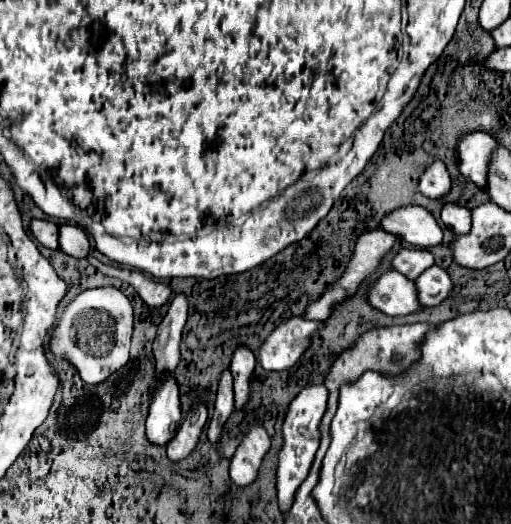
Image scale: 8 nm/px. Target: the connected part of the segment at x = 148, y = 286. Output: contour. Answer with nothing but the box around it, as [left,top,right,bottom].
[89,256,171,308]

